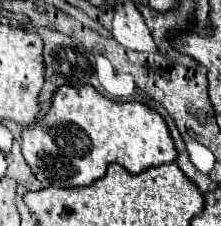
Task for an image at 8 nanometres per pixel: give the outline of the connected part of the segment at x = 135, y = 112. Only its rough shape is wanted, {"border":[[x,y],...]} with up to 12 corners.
{"border":[[62,85],[22,131],[48,187],[174,161],[166,121],[92,85]]}

